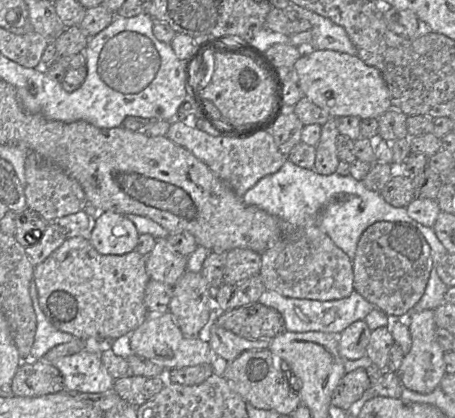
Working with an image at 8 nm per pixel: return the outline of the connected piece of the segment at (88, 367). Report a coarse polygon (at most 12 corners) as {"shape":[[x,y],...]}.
{"shape":[[82,351],[51,362],[70,393],[113,391],[100,354]]}

